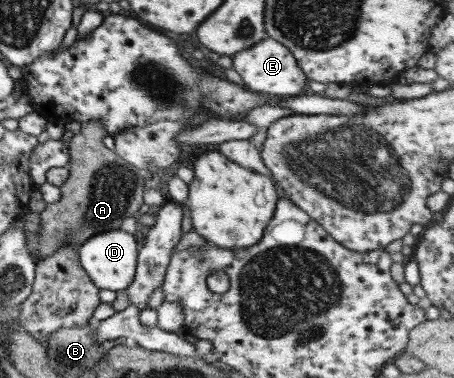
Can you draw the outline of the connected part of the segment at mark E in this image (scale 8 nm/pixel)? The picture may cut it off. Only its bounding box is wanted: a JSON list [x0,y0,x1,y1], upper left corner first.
[233,38,308,98]

